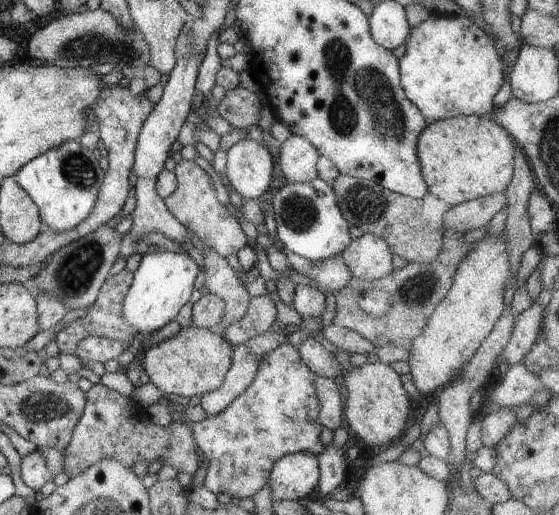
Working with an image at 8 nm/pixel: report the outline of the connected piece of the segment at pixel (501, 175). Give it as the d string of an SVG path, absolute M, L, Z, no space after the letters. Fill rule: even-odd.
M458 115L427 123L417 144L427 191L450 206L504 193L514 174L515 142L501 125L482 115Z

